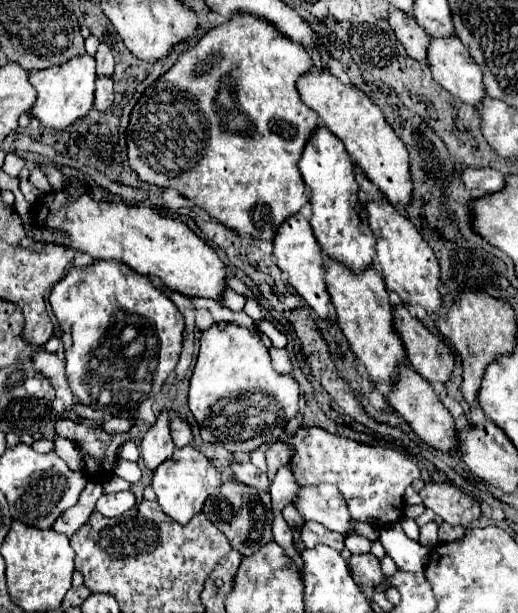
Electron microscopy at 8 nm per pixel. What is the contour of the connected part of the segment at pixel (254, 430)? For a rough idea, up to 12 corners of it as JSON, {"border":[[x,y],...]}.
{"border":[[251,330],[199,338],[189,408],[247,456],[283,436],[299,384]]}

